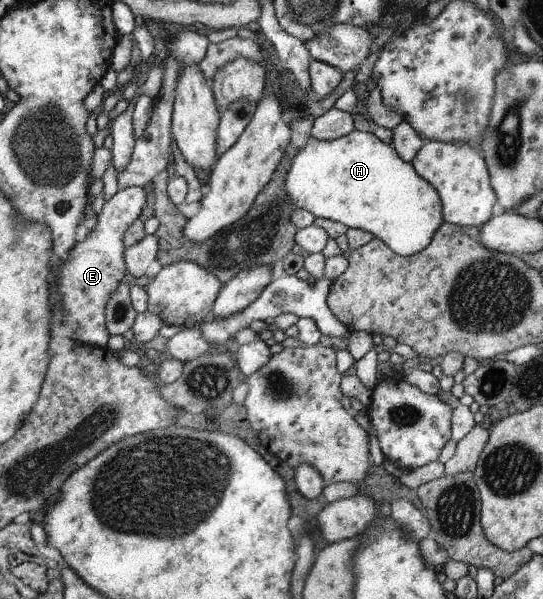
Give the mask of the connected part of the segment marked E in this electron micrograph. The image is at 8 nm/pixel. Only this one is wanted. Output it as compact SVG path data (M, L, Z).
M125 187L113 198L105 201L101 214L97 215L99 224L91 228L85 224L81 228L81 241L64 263L63 270L57 268L57 303L63 304L67 314L63 320L66 327L73 329L71 338L77 343L87 343L98 347L107 346L110 338L105 324L105 305L117 285L125 280L125 245L127 230L139 217L147 202L147 193L143 187Z

